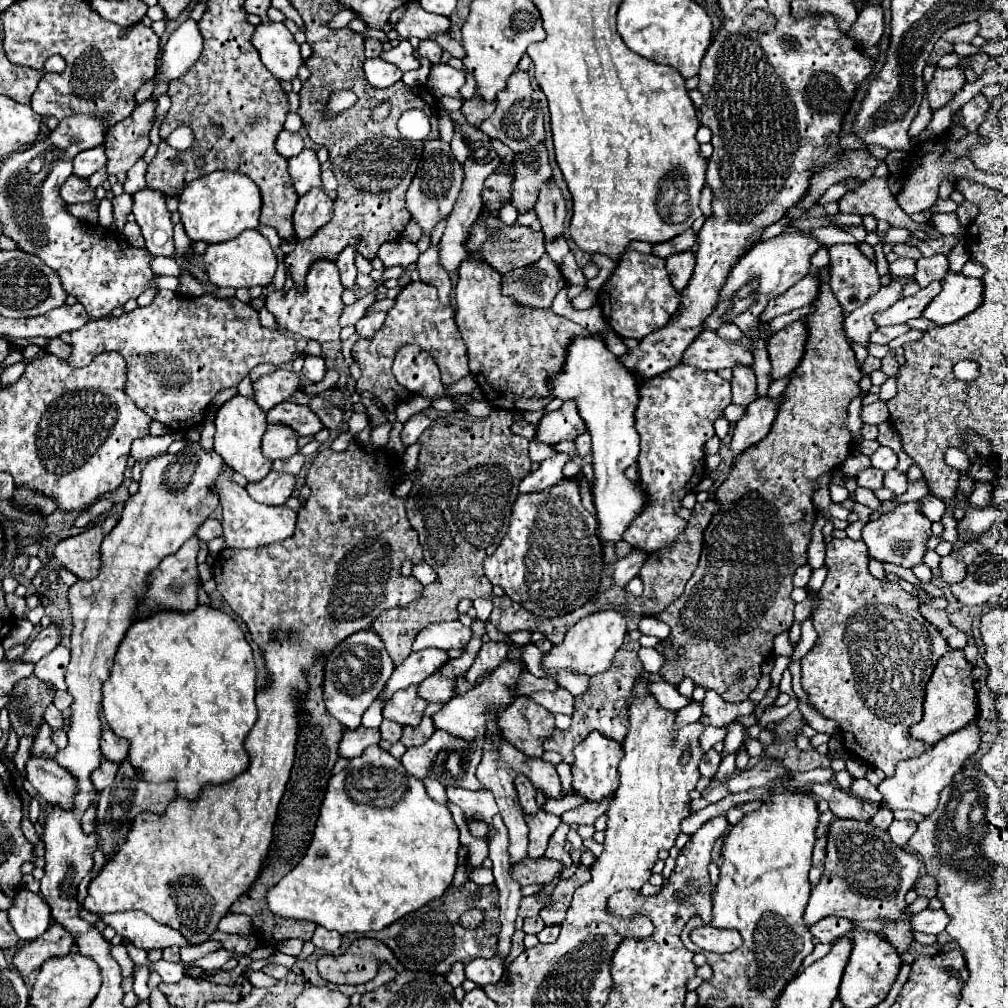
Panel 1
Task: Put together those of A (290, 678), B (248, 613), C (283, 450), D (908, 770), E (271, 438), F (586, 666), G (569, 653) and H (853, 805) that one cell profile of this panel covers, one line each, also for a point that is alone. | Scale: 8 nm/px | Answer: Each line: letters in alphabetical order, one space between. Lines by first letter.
A B
C E
D
F G
H

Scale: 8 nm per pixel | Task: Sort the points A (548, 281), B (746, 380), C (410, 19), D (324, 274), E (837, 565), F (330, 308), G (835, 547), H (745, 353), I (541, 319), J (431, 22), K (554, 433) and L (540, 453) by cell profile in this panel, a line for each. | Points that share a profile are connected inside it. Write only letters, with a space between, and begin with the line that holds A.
A
B
C J
D F
E G
H
I
K
L

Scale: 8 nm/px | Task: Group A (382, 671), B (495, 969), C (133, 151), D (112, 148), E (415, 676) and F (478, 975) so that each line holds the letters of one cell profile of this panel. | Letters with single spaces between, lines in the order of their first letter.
A
B F
C D
E

